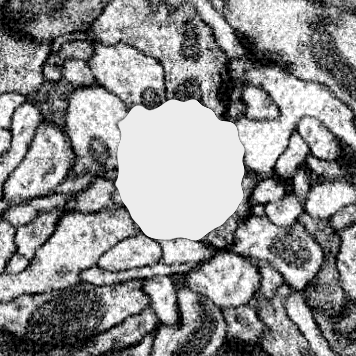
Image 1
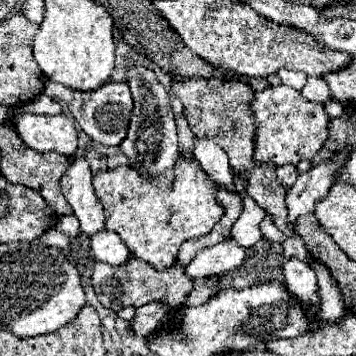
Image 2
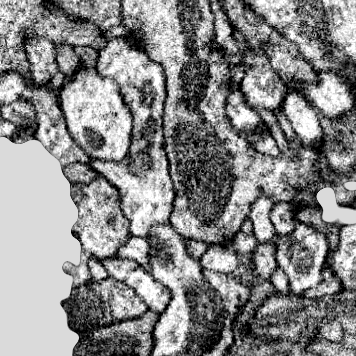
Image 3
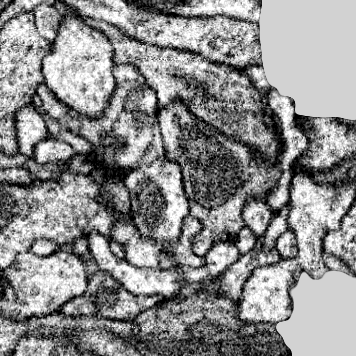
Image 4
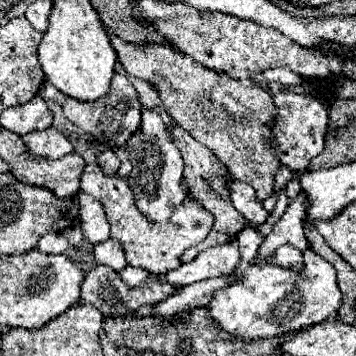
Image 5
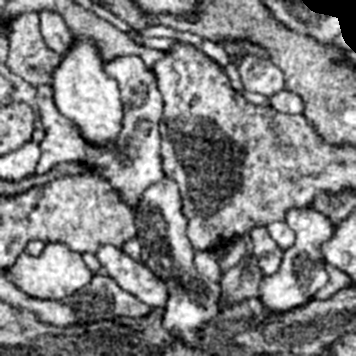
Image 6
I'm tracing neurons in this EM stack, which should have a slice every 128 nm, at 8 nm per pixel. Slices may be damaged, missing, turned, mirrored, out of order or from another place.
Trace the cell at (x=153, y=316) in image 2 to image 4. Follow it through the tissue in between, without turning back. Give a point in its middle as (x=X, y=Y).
(x=230, y=286)

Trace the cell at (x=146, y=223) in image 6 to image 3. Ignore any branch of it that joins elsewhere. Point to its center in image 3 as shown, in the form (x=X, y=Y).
(x=187, y=329)

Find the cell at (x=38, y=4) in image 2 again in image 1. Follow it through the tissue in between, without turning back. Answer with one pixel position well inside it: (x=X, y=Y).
(x=77, y=73)

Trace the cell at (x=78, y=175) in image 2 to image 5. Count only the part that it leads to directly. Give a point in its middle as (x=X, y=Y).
(x=91, y=215)

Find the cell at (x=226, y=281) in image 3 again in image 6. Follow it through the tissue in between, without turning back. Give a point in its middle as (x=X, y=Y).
(x=204, y=262)

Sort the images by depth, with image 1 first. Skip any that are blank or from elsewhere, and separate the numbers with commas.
1, 3, 6, 4, 5, 2

